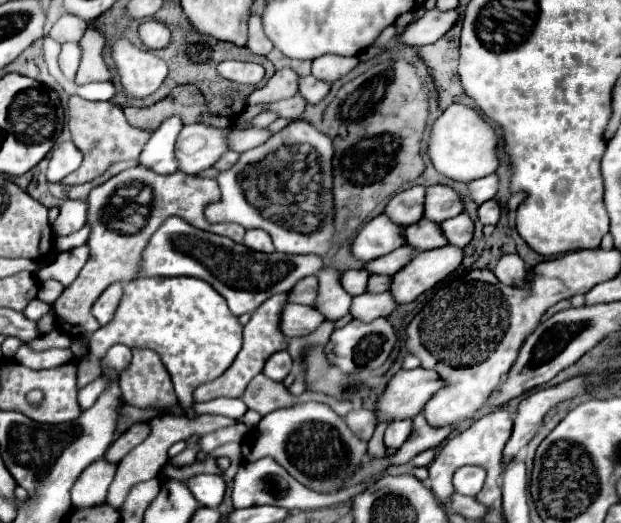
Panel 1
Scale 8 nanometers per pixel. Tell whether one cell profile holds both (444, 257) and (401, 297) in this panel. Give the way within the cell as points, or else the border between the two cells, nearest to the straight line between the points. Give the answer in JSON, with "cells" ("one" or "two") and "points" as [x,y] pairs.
{"cells":"one","points":[[417,272]]}

